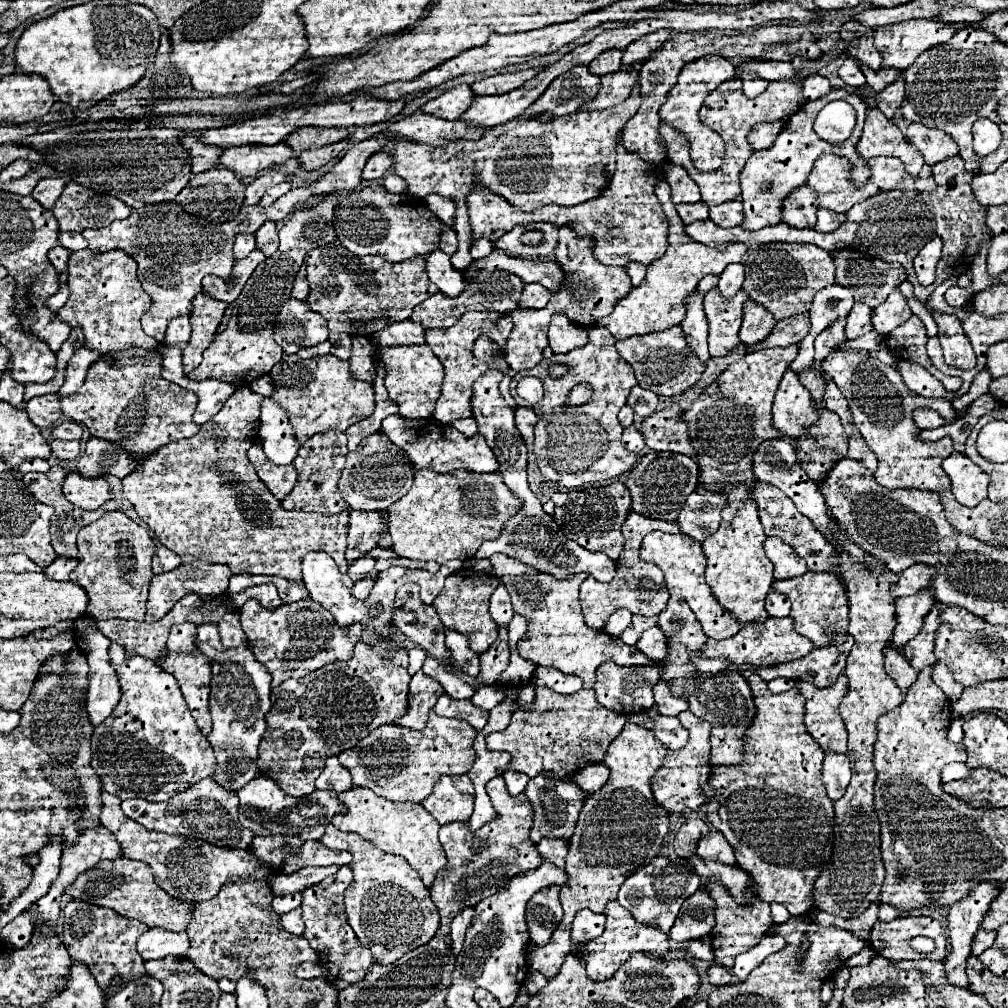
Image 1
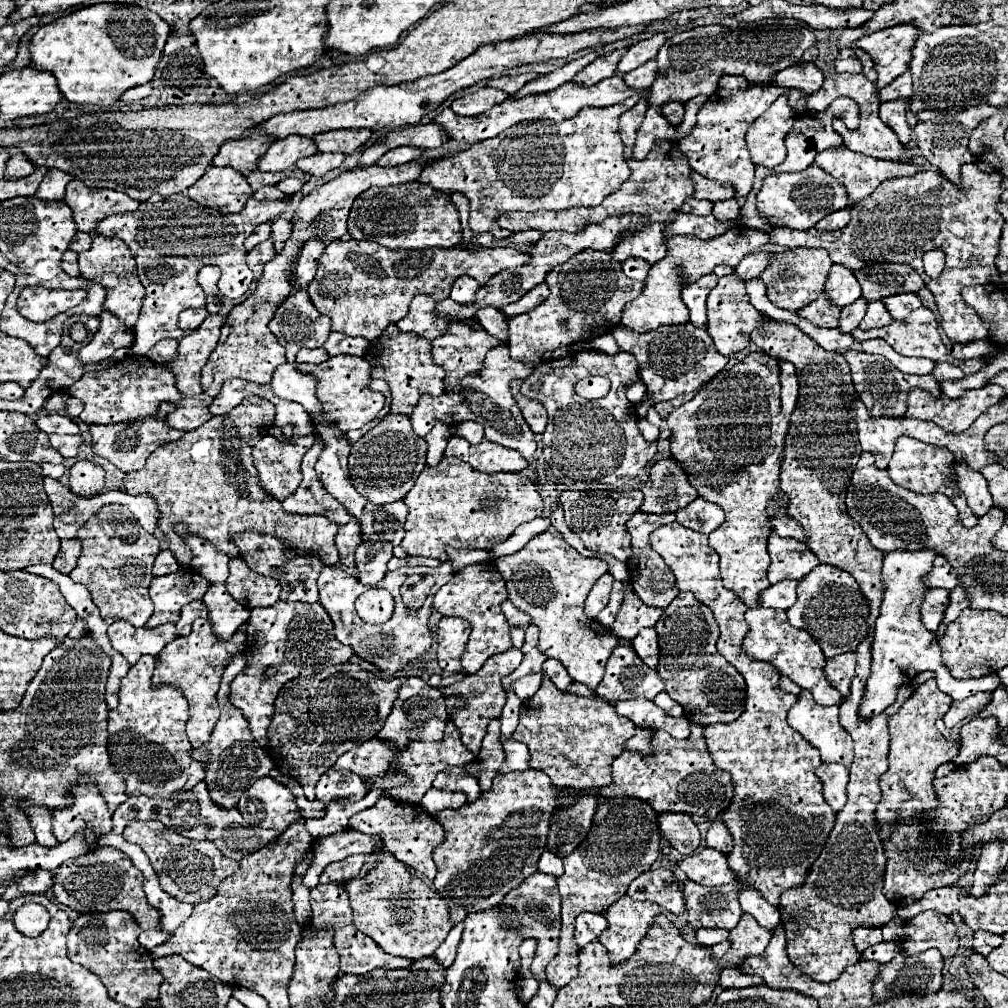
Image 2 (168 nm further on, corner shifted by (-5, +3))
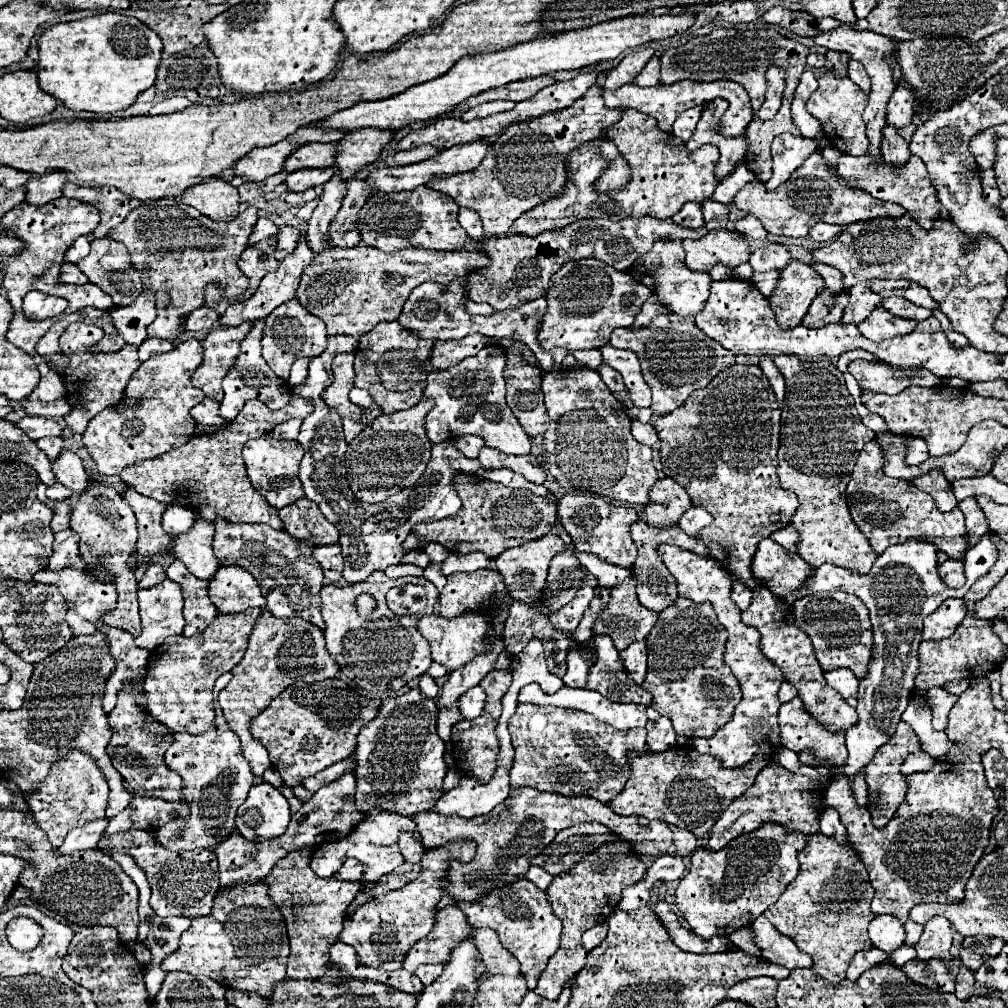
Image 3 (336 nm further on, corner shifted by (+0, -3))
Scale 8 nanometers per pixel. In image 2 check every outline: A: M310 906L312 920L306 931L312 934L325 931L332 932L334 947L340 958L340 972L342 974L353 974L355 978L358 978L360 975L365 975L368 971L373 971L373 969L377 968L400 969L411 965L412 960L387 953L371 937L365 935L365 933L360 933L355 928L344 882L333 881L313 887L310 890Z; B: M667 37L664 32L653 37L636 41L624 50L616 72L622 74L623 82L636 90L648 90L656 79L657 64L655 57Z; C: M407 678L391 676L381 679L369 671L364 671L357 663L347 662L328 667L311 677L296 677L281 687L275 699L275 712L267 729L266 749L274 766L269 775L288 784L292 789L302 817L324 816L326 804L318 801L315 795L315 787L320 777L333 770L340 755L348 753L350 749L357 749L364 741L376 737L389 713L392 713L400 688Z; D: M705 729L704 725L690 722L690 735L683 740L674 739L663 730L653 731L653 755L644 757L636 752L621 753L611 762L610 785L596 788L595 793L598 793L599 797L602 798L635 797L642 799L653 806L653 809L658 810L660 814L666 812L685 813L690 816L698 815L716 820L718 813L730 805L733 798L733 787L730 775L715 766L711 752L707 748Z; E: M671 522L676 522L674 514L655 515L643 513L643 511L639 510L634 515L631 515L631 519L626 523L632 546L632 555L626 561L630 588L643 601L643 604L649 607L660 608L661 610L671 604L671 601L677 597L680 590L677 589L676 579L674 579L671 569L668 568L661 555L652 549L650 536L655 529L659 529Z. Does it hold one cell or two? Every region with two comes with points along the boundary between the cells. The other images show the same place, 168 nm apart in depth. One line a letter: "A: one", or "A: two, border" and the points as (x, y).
A: one
B: two, border (654, 60), (651, 58), (622, 74)
C: two, border (273, 768), (278, 768), (284, 774), (290, 776), (310, 800), (315, 798)
D: one
E: one

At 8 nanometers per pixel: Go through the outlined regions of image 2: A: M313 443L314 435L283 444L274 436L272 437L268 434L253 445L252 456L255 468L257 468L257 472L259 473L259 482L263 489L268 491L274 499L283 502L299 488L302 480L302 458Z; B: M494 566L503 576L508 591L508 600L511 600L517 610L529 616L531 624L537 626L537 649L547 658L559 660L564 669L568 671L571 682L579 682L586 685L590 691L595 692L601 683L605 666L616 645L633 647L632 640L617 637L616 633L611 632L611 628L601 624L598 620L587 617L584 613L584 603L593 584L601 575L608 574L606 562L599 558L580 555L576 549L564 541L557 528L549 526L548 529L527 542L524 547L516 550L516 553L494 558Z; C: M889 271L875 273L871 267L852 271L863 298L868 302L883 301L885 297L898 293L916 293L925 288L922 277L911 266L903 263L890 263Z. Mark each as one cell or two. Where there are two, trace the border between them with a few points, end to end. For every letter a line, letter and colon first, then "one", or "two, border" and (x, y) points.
A: one
B: one
C: one

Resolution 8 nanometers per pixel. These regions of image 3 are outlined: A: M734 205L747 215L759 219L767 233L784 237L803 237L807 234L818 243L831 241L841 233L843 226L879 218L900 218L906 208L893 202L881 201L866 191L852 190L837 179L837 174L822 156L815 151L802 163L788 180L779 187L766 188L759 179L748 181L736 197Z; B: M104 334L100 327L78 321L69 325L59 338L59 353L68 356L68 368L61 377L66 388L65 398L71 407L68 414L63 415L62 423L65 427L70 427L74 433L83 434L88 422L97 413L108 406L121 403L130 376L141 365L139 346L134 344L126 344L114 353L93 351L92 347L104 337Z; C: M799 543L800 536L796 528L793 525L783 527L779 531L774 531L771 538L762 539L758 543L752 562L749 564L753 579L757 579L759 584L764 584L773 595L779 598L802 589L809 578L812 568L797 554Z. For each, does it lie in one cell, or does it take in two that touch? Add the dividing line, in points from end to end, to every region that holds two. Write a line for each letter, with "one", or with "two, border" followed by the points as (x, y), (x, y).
A: two, border (842, 226), (820, 221), (809, 233)
B: one
C: two, border (770, 538), (783, 546), (796, 554)

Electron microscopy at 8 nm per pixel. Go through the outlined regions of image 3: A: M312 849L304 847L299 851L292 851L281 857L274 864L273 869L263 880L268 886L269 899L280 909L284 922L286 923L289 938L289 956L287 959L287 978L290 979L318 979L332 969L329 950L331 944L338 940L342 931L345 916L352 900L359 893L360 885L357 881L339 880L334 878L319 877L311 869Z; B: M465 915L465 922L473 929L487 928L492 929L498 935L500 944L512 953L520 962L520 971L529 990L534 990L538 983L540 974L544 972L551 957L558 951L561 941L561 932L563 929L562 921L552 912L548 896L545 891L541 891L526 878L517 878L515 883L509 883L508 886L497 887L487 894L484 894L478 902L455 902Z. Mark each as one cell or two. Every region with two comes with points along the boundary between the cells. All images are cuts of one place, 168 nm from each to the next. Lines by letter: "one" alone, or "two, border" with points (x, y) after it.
A: one
B: one

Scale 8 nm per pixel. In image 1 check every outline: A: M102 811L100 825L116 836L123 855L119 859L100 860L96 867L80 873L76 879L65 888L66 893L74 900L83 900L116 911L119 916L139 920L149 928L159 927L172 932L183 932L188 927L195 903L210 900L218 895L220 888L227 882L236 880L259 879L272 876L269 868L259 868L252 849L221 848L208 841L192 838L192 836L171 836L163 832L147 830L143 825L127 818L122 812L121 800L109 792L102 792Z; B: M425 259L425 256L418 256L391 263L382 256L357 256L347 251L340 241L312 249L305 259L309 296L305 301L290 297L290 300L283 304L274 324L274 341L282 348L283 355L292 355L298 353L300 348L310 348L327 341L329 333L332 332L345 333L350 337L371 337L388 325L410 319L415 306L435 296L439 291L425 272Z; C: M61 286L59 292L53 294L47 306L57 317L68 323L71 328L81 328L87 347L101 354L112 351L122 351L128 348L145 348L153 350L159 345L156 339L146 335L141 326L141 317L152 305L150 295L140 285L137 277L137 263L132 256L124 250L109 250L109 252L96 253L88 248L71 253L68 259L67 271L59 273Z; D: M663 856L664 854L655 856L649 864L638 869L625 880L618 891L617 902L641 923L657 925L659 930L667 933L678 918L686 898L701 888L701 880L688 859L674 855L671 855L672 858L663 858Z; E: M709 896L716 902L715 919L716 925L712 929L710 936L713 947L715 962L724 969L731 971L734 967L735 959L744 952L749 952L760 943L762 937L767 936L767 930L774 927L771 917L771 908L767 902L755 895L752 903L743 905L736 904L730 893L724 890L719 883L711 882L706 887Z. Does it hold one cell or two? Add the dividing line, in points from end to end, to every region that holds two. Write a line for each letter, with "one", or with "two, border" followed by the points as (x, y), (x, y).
A: two, border (123, 856), (143, 861), (150, 868), (153, 881), (172, 897), (194, 903)
B: two, border (304, 301), (313, 311), (323, 317), (329, 332)
C: two, border (67, 271), (66, 285), (68, 287), (68, 297), (57, 312)
D: one
E: one

